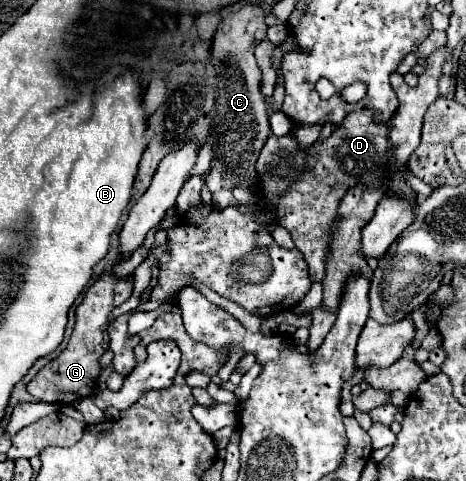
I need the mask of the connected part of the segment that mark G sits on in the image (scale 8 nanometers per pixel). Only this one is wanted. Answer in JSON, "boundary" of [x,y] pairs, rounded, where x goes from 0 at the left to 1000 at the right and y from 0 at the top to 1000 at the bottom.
{"boundary":[[[236,563],[223,568],[215,580],[206,580],[206,588],[180,609],[176,630],[163,638],[163,680],[155,688],[142,726],[82,771],[82,780],[56,800],[60,817],[82,834],[103,834],[103,838],[124,838],[124,834],[146,838],[146,817],[163,825],[189,821],[206,805],[206,788],[215,775],[215,742],[223,738],[219,676],[232,672],[236,651],[279,613],[283,613],[283,576],[258,580],[249,576],[245,563]]]}

